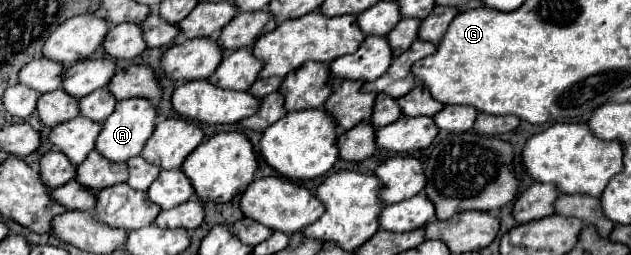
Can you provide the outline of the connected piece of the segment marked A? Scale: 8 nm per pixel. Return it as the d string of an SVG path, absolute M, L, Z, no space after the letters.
M130 98L116 102L114 114L102 122L102 132L98 134L94 150L100 156L106 156L106 160L110 162L126 162L128 158L138 156L154 130L154 118L156 118L156 108L146 98Z

